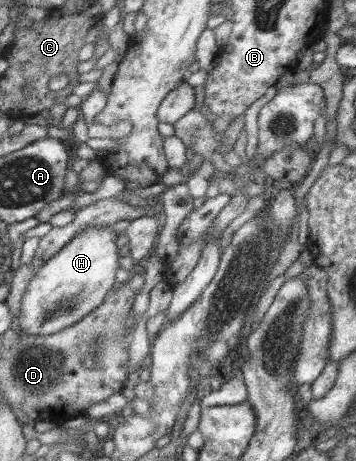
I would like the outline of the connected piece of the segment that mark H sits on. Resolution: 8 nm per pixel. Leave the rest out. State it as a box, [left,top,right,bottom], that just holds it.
[17,225,121,335]

